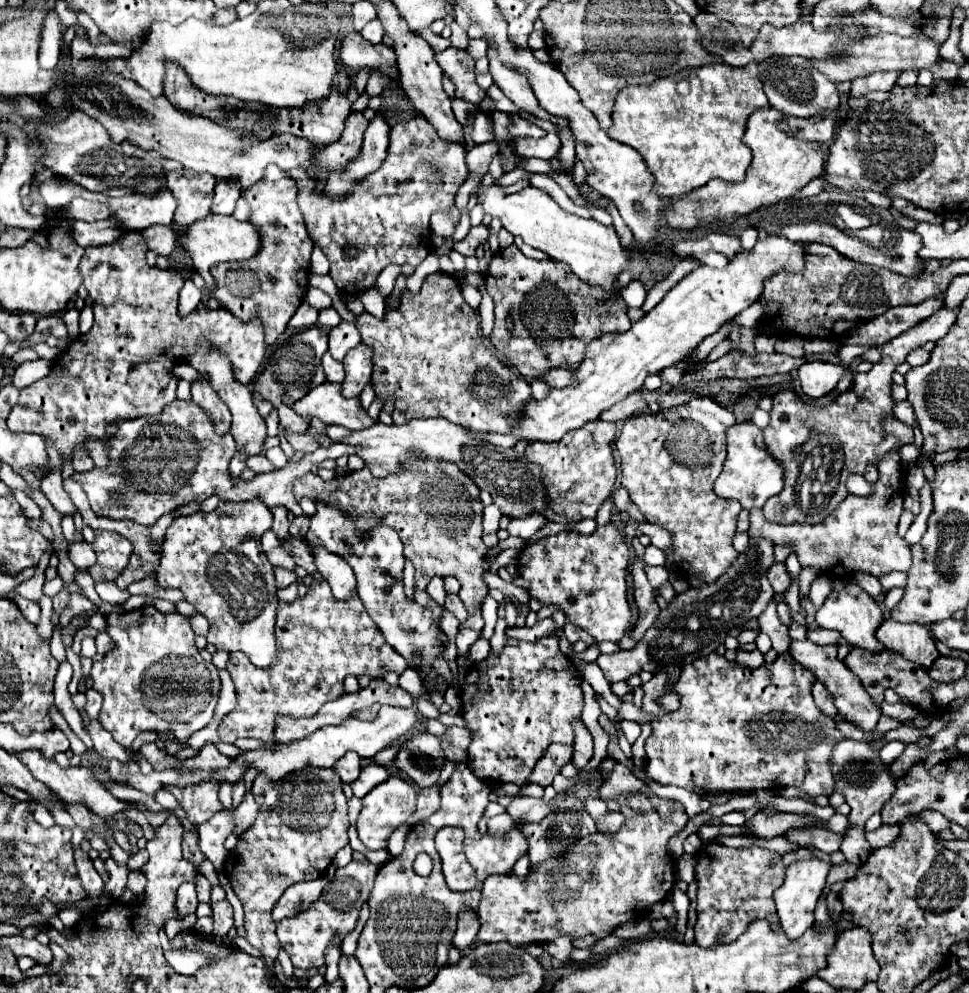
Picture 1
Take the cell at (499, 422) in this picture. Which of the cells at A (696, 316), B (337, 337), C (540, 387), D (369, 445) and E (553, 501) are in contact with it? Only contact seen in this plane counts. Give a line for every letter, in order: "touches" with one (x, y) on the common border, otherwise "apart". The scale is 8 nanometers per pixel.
A: touches (512, 424)
B: touches (358, 332)
C: touches (530, 388)
D: touches (442, 417)
E: apart

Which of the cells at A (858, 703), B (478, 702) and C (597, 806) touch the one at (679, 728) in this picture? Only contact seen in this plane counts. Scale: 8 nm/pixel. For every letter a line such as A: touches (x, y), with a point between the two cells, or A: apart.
A: touches (803, 665)
B: apart
C: apart

